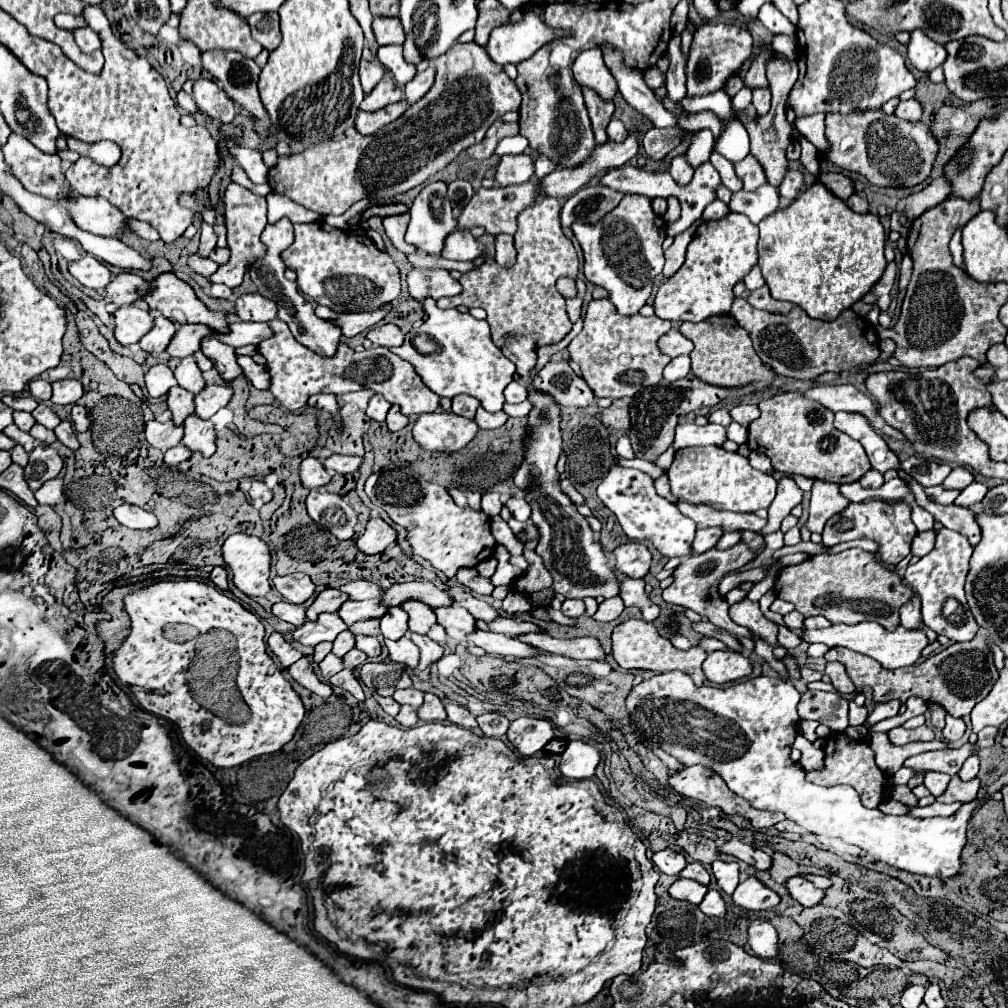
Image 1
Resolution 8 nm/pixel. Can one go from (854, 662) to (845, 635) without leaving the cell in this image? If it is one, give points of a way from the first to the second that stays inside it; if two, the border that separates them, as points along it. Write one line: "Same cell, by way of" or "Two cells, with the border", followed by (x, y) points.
Two cells, with the border (830, 649), (834, 647), (848, 648), (853, 652), (870, 656), (873, 660), (879, 662), (883, 668), (891, 670), (912, 666), (917, 663)

